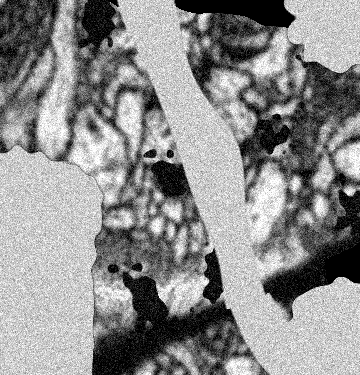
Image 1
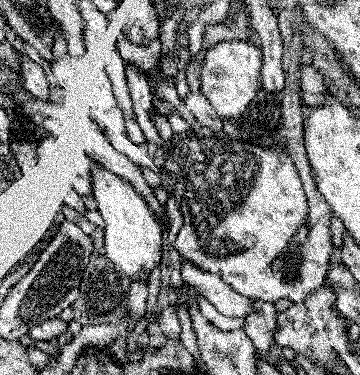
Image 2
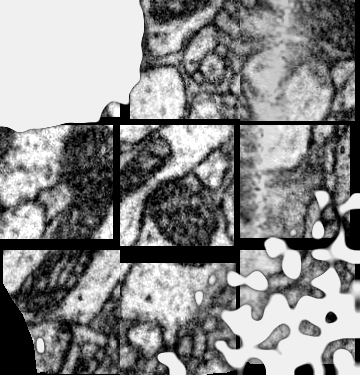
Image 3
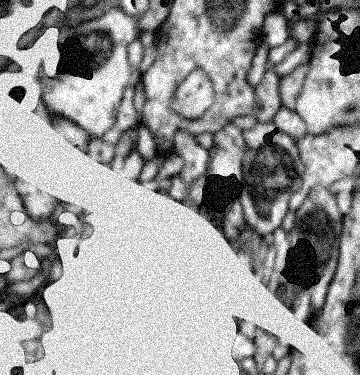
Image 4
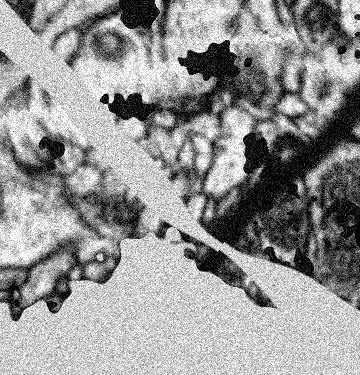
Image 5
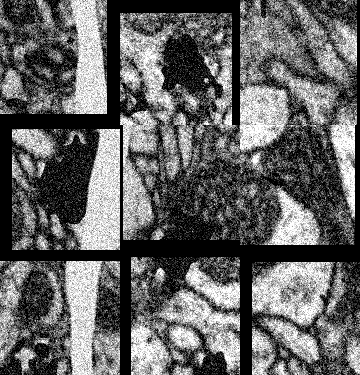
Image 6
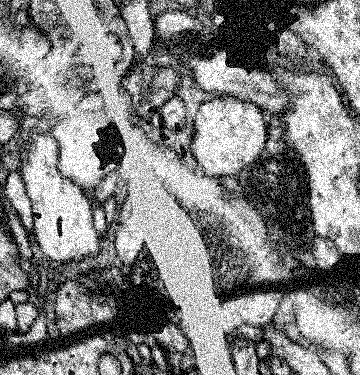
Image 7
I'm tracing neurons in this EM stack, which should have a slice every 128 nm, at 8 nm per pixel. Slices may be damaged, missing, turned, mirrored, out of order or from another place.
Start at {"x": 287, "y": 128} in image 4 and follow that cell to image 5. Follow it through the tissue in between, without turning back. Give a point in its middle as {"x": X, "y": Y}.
{"x": 291, "y": 105}

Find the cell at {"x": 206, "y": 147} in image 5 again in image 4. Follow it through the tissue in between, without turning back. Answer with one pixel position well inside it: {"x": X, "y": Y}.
{"x": 194, "y": 157}

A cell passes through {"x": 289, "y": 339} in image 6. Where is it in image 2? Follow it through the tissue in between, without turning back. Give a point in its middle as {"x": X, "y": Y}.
{"x": 231, "y": 305}

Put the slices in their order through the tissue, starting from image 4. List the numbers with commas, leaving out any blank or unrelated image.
4, 5, 1, 2, 6, 7, 3

